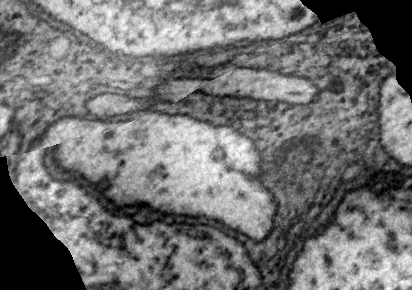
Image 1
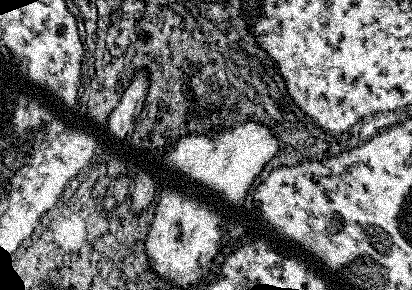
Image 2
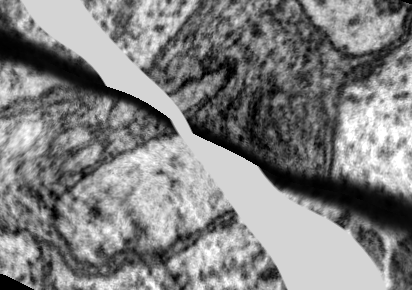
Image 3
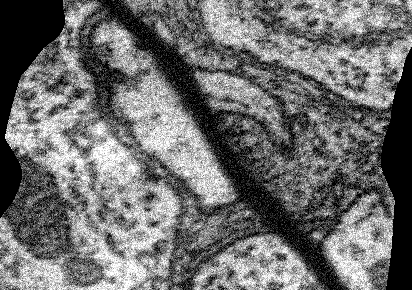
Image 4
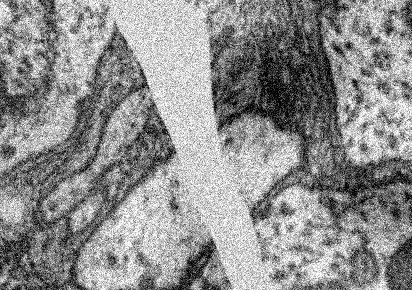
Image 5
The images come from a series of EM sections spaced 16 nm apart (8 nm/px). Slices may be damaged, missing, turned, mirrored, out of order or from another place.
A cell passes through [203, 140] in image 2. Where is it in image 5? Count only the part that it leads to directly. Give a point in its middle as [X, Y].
[177, 216]

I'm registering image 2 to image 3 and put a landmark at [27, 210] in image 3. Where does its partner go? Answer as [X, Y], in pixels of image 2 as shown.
[124, 272]

